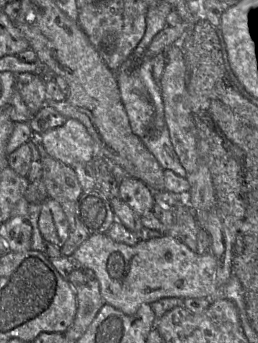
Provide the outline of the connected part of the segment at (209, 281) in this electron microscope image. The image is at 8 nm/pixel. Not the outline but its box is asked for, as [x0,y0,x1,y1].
[73,233,221,315]

